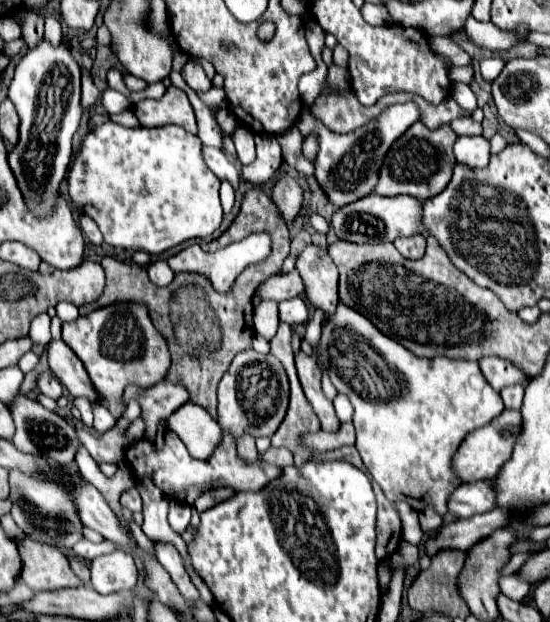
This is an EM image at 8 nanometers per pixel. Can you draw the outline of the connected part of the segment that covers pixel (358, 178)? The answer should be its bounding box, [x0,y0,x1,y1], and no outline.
[297,101,421,207]

